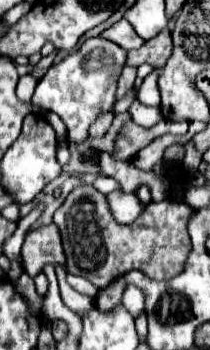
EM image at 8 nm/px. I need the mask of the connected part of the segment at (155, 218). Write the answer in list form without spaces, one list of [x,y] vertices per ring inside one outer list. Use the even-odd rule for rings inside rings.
[[[94,186],[74,188],[56,210],[54,224],[60,228],[66,254],[66,270],[90,280],[98,290],[134,269],[143,269],[149,278],[167,281],[184,270],[192,250],[186,232],[190,206],[178,202],[152,202],[132,224],[118,226],[108,210],[104,194]]]

